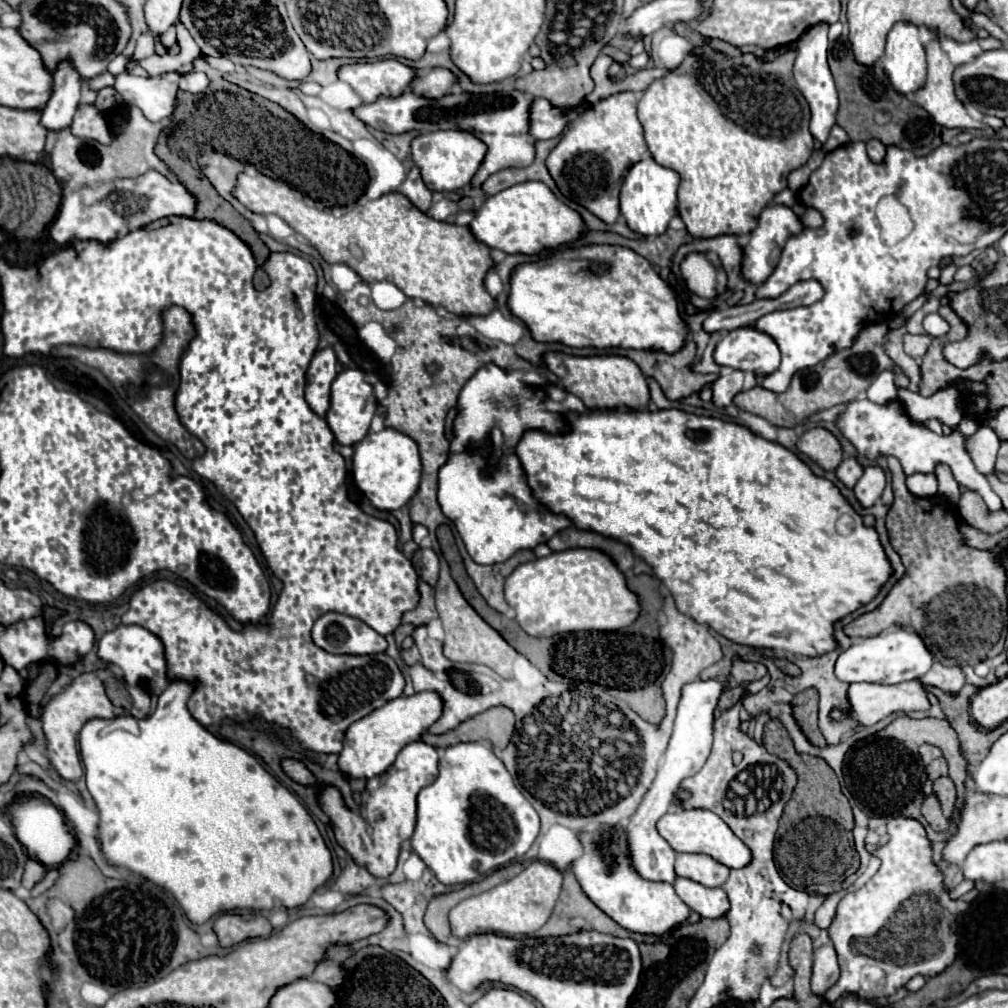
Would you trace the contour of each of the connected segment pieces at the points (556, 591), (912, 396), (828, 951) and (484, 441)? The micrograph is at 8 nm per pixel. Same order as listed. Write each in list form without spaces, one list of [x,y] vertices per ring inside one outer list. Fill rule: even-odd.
[[[568,549],[524,563],[506,579],[504,595],[508,605],[516,611],[520,627],[534,637],[550,637],[564,631],[618,631],[632,625],[640,615],[640,597],[628,589],[626,577],[612,557],[600,549]]]
[[[944,387],[930,397],[922,397],[908,389],[898,389],[898,401],[914,421],[926,421],[930,417],[946,423],[954,429],[962,417],[962,395],[956,387]]]
[[[824,945],[814,951],[812,965],[812,989],[818,995],[826,995],[830,987],[834,987],[840,979],[840,963],[834,945]]]
[[[488,363],[480,367],[470,381],[462,387],[458,395],[458,413],[454,417],[454,437],[450,441],[450,455],[446,463],[438,471],[438,503],[442,507],[442,513],[456,525],[466,551],[470,557],[480,565],[494,565],[508,561],[516,551],[520,549],[534,549],[540,543],[546,543],[556,531],[570,525],[570,519],[564,515],[552,513],[548,507],[540,505],[540,501],[532,495],[532,489],[528,485],[526,473],[520,465],[520,459],[516,457],[514,449],[524,435],[526,429],[540,429],[546,433],[568,433],[570,423],[562,413],[554,413],[546,407],[546,391],[542,387],[534,387],[526,381],[520,381],[512,377],[506,369],[498,367],[496,363]],[[494,427],[502,433],[502,453],[496,457],[496,461],[490,461],[490,455],[496,453],[496,447],[492,445],[492,431]]]

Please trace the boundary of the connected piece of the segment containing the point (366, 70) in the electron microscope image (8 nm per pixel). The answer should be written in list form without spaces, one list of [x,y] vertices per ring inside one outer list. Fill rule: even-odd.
[[[382,59],[374,63],[356,63],[340,67],[338,77],[352,85],[364,103],[378,97],[398,97],[410,89],[418,77],[416,69],[400,63],[398,59]]]

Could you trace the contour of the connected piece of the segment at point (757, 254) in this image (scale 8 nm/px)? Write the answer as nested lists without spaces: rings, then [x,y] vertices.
[[[770,203],[764,211],[762,217],[758,221],[758,227],[752,231],[752,241],[744,247],[744,265],[742,265],[742,277],[748,279],[750,283],[764,283],[770,275],[772,269],[778,263],[778,253],[784,249],[788,237],[792,235],[800,235],[804,231],[802,219],[786,205],[778,205],[778,203]]]

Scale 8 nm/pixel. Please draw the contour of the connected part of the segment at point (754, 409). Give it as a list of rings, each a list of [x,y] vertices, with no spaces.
[[[884,321],[882,323],[870,323],[862,329],[862,333],[858,335],[858,339],[854,341],[852,347],[840,349],[840,351],[832,353],[828,359],[820,361],[818,365],[812,365],[812,367],[798,371],[792,377],[790,387],[784,393],[772,393],[772,391],[766,391],[766,389],[756,385],[750,391],[736,393],[732,403],[738,409],[760,415],[778,427],[796,427],[798,423],[808,419],[812,413],[818,413],[822,409],[830,409],[838,403],[854,401],[886,369],[890,369],[890,371],[894,371],[894,375],[898,375],[900,387],[908,387],[910,379],[902,373],[902,369],[884,351],[886,331],[888,331],[888,325]]]

